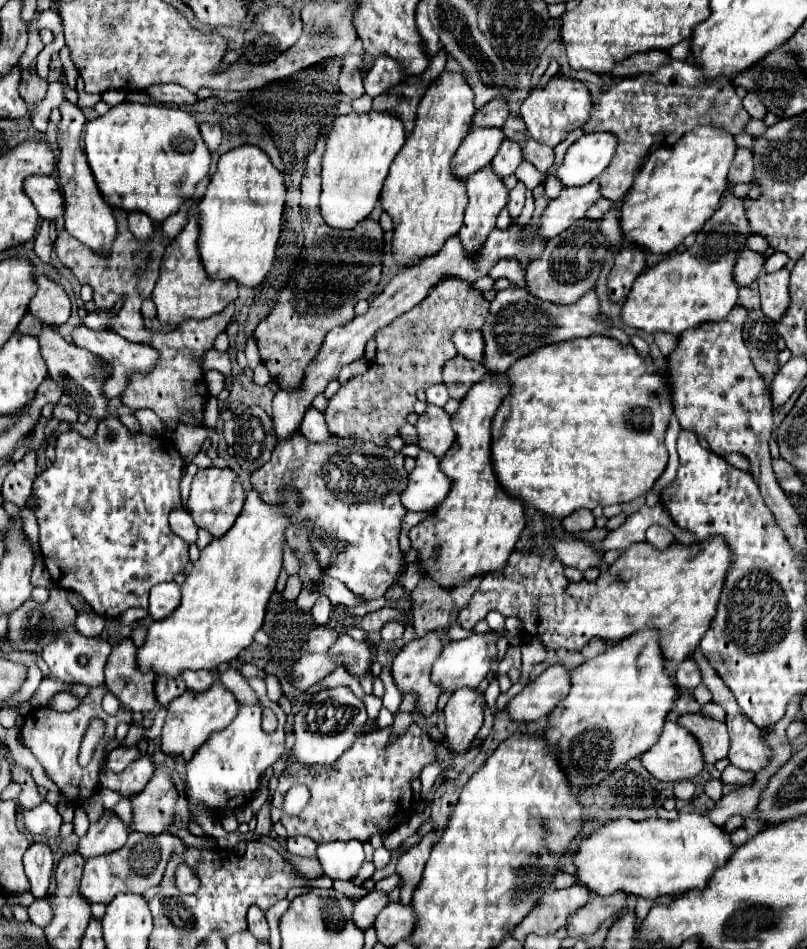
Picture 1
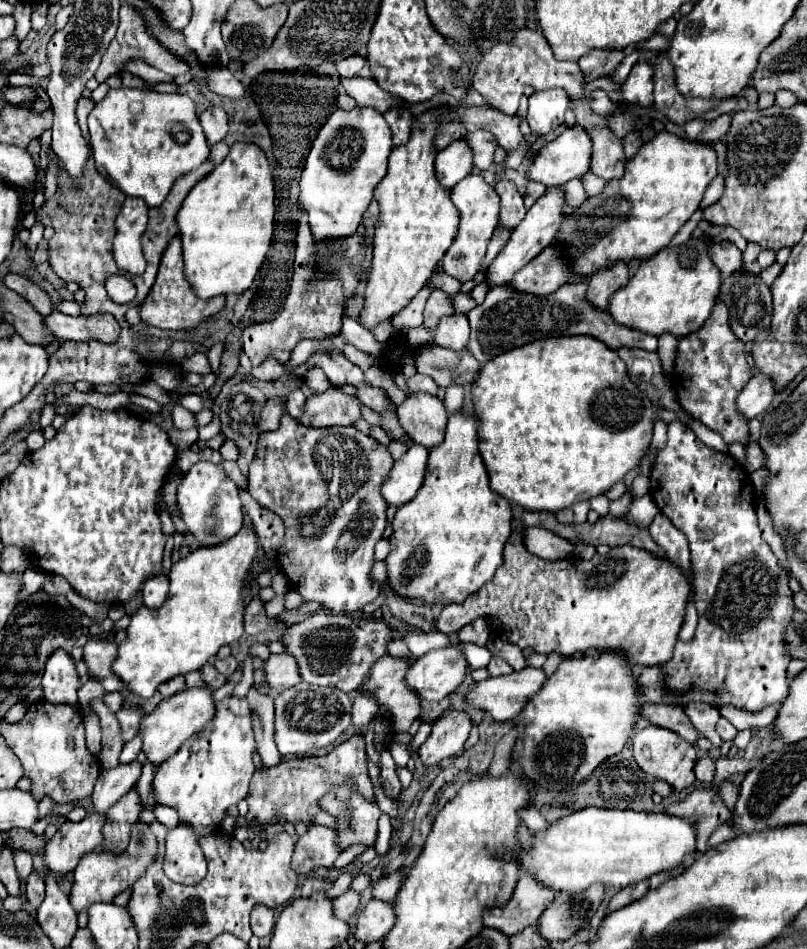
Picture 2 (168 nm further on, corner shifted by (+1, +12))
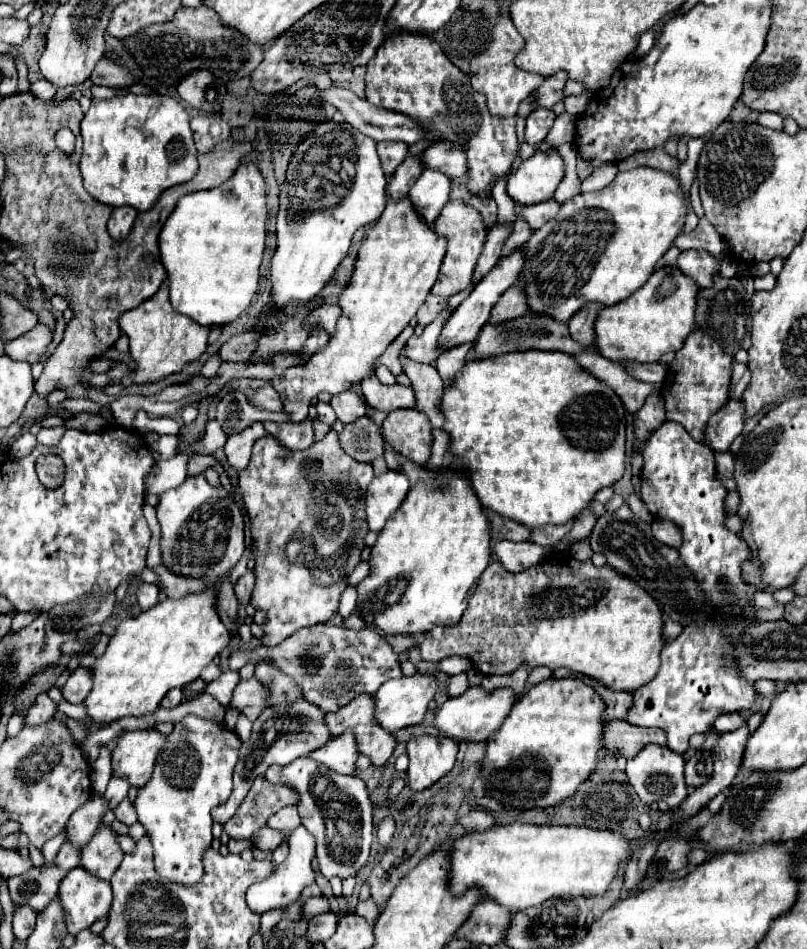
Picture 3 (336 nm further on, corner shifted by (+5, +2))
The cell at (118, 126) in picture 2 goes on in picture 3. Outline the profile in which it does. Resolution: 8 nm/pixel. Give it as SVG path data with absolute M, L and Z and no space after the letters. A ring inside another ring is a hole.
M117 95L111 99L91 99L91 107L81 121L81 177L87 193L99 203L119 207L131 205L137 211L147 211L159 195L179 183L187 183L197 173L197 149L189 129L189 113L179 101L169 95Z

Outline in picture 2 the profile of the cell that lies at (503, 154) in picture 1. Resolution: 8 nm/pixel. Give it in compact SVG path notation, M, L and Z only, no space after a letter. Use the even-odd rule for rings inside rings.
M487 131L465 133L463 139L469 141L469 145L471 145L473 153L475 153L475 167L479 171L487 171L493 165L493 155L495 155L495 149L499 147L497 139Z

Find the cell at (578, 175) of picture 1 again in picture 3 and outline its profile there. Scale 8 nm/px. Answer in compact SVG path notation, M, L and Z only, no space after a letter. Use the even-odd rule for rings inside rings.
M555 149L535 155L509 175L507 195L519 205L535 205L553 197L563 179L563 159Z

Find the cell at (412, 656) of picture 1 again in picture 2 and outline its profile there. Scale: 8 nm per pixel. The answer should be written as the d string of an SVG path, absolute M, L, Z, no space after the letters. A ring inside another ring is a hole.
M381 657L371 669L371 677L363 683L365 691L375 693L377 703L383 703L391 709L395 733L407 731L421 713L421 697L405 681L411 665L411 657Z

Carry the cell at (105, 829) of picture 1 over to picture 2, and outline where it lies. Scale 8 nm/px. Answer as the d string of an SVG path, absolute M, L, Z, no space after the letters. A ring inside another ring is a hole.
M89 813L79 823L65 821L45 845L45 867L55 875L65 875L75 869L83 853L101 851L105 845L105 823L105 815L99 813Z

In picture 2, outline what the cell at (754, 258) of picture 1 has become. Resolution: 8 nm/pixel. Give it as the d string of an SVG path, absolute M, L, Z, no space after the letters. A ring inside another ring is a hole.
M719 241L711 247L713 263L719 267L723 277L731 277L743 267L743 253L731 241Z

